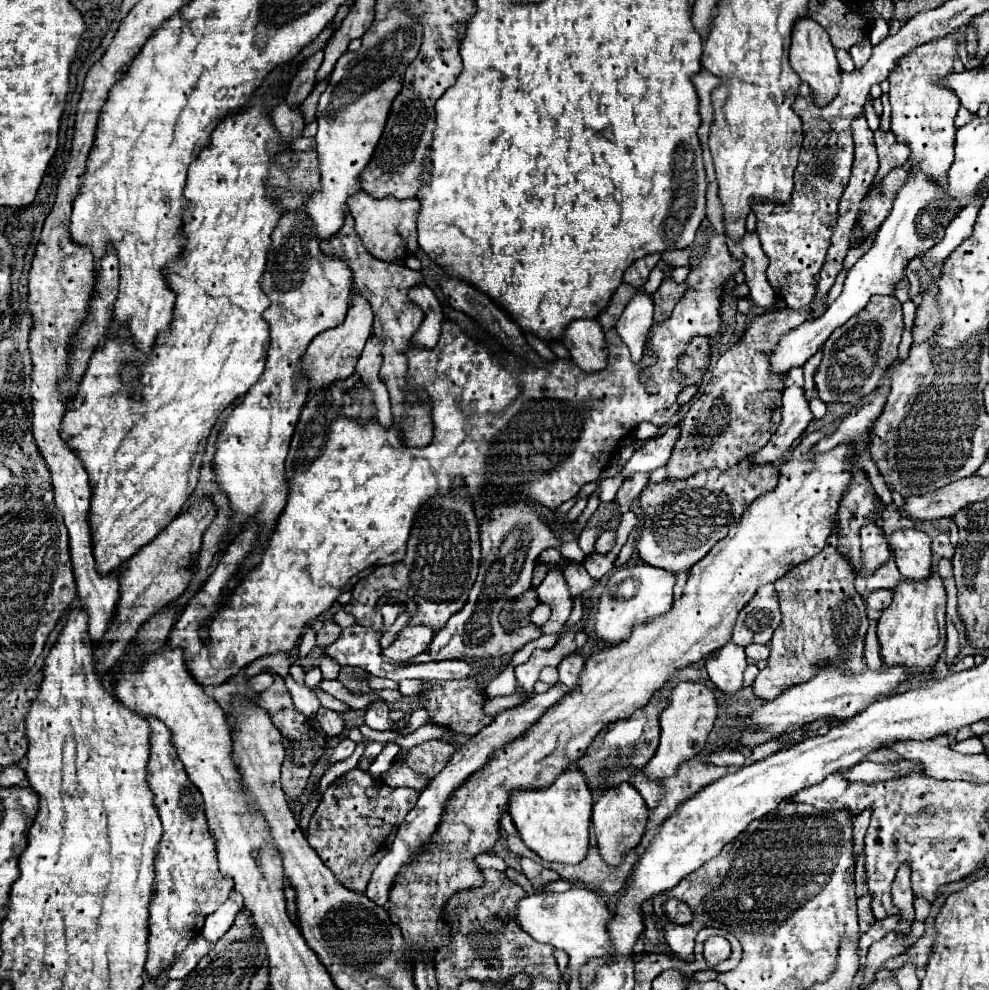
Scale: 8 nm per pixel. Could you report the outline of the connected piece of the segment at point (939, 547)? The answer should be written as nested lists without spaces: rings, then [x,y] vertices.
[[[939,532],[931,544],[933,554],[937,554],[939,558],[951,558],[953,556],[953,546],[949,542],[949,534],[947,532]]]

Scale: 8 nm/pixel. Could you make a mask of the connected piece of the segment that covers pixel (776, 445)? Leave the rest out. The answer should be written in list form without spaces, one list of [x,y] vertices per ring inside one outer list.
[[[791,380],[785,386],[781,410],[783,410],[781,426],[771,436],[771,440],[751,458],[753,466],[767,466],[767,464],[775,464],[777,460],[781,460],[783,454],[793,446],[797,438],[801,438],[807,424],[813,420],[813,414],[805,398],[805,388],[797,386]]]

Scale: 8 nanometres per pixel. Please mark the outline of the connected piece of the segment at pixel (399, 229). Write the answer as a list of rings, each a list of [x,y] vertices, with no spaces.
[[[359,192],[351,196],[349,212],[363,244],[381,260],[395,260],[399,264],[417,250],[417,216],[421,212],[419,200],[395,200],[393,196],[375,200],[367,192]]]

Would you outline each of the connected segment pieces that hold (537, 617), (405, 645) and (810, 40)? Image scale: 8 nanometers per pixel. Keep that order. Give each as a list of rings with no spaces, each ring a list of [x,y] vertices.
[[[537,604],[537,608],[531,612],[531,622],[533,624],[537,624],[537,626],[543,626],[545,622],[547,622],[547,618],[549,618],[549,614],[551,614],[551,606],[549,604]]]
[[[417,624],[417,626],[405,626],[393,644],[383,648],[383,654],[389,660],[411,660],[417,654],[425,652],[429,642],[433,638],[433,630],[429,626]]]
[[[803,18],[803,20],[799,20],[799,24],[795,24],[789,60],[791,60],[791,68],[797,72],[797,76],[809,84],[811,96],[819,108],[827,106],[837,96],[837,88],[841,84],[841,66],[839,66],[835,48],[831,44],[827,32],[815,20]]]

